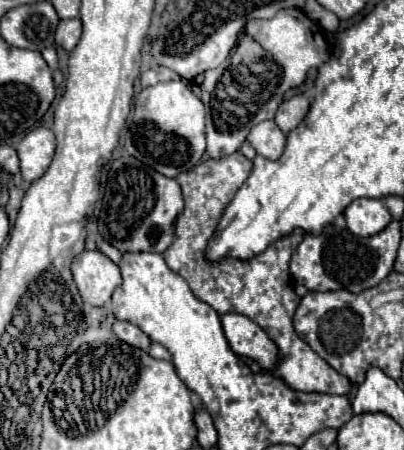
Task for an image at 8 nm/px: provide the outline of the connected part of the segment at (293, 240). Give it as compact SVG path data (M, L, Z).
M232 153L222 159L208 159L196 165L188 173L180 173L176 177L178 185L182 187L184 195L184 211L180 213L176 221L176 233L174 243L170 245L170 251L164 251L164 259L170 265L170 269L178 275L182 275L192 293L206 301L218 315L224 313L240 313L256 321L268 337L278 347L278 361L276 367L270 369L272 375L280 377L290 389L296 391L316 391L316 393L332 393L332 395L346 395L350 391L350 381L342 373L334 371L322 357L318 357L306 341L302 341L294 327L292 317L300 303L300 297L294 293L294 281L288 271L288 263L300 241L304 239L304 229L294 229L292 233L276 239L268 245L266 251L254 255L248 261L234 259L234 257L222 257L218 263L210 261L206 257L206 247L210 237L216 231L216 225L220 223L220 217L240 189L240 185L250 177L252 173L252 161L246 159L242 153Z

